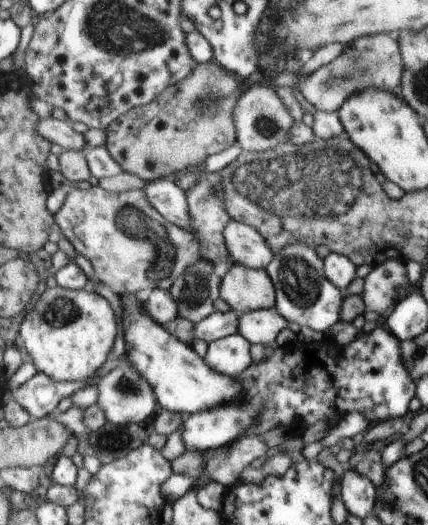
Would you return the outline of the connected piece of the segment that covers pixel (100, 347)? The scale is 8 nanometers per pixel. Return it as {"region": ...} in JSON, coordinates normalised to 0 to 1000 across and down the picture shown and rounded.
{"region":[[[140,547],[107,550],[93,571],[63,596],[44,636],[75,693],[93,710],[143,728],[196,726],[238,701],[262,676],[276,640],[276,613],[248,568],[208,549],[173,554]]]}

